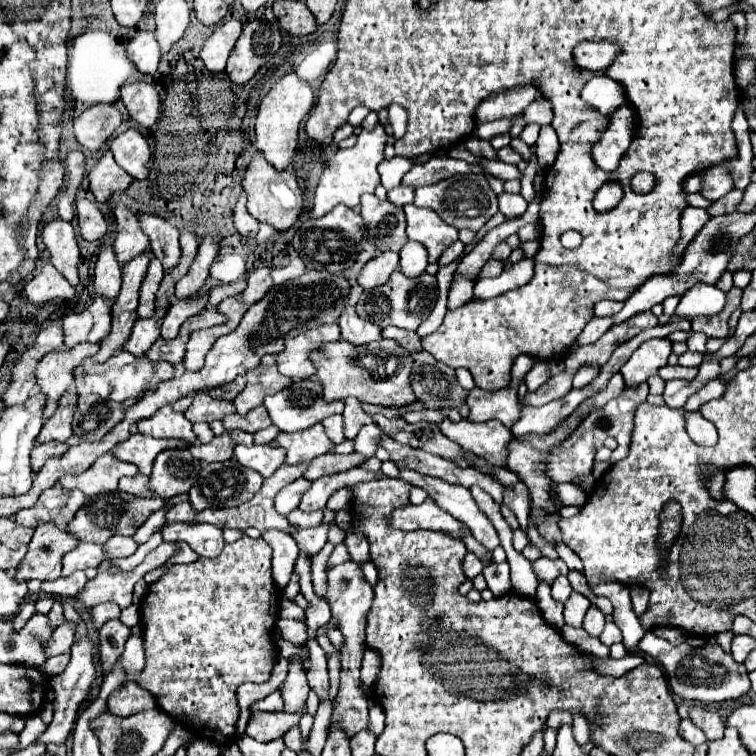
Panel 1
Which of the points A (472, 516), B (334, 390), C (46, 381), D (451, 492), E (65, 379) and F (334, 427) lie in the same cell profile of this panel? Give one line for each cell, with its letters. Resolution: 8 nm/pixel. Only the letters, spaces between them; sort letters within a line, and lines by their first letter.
A D
B
C E
F

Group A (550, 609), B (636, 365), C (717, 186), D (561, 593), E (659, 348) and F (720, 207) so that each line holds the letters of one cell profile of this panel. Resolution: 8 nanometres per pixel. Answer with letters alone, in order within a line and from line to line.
A
B E
C
D
F

